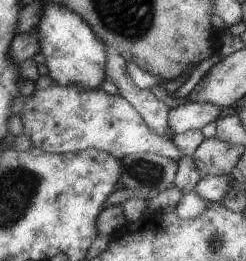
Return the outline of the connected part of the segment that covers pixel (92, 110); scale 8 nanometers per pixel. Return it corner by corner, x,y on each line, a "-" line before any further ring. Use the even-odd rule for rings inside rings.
53,81
50,87
35,89
26,99
24,133
34,148
51,154
76,153
85,149
108,150
116,157
150,152
177,161
184,157
172,140
155,136
140,114
120,95
113,96
102,89
82,90
78,86
61,86

